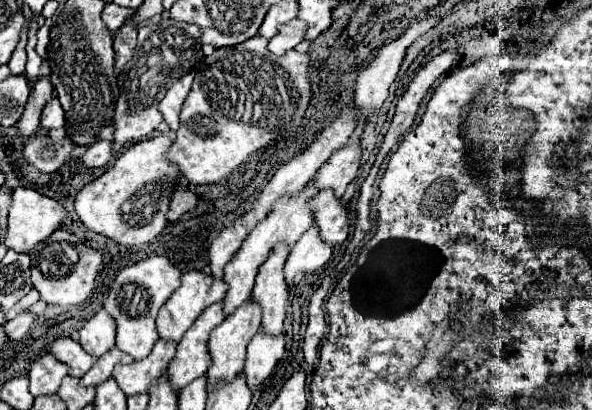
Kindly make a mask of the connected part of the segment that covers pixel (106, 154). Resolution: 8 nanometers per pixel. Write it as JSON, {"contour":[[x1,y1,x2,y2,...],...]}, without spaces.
{"contour":[[99,139,93,147,89,147,81,155,81,165,83,167,103,167,113,159,113,143,107,139]]}

